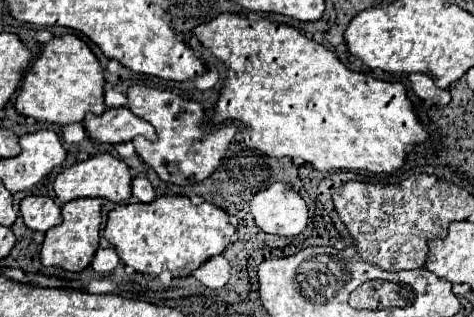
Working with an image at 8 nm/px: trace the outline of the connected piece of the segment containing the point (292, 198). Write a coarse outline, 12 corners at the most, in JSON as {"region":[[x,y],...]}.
{"region":[[271,183],[249,201],[265,233],[299,235],[307,205],[287,183]]}

